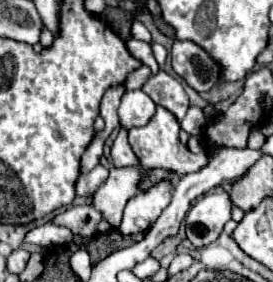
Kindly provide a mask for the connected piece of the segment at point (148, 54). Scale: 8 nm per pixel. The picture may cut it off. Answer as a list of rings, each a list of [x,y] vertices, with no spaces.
[[[129,39],[129,41],[127,41],[127,49],[129,49],[129,53],[131,53],[135,59],[139,59],[139,61],[145,63],[145,65],[149,65],[153,73],[159,71],[159,65],[157,65],[157,61],[155,61],[155,55],[153,55],[153,49],[151,49],[149,43],[139,41],[139,39]]]

